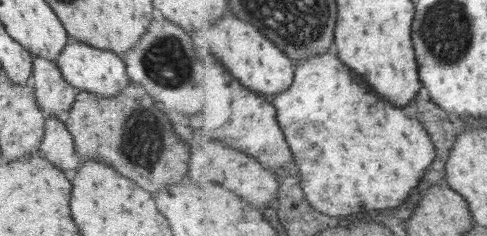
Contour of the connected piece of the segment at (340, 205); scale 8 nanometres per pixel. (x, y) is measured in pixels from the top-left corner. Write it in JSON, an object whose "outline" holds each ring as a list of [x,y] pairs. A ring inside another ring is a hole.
{"outline":[[[324,54],[322,58],[306,58],[298,64],[296,84],[274,97],[278,118],[287,133],[296,155],[297,169],[303,177],[308,200],[330,216],[366,216],[376,210],[400,208],[418,188],[437,161],[438,151],[425,123],[412,118],[406,110],[396,108],[378,96],[364,76],[352,72],[338,54]]]}

